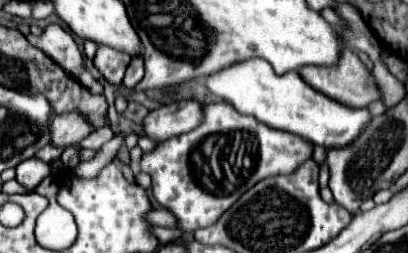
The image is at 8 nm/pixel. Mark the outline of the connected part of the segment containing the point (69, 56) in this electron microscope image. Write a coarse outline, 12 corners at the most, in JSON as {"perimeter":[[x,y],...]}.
{"perimeter":[[50,24],[40,36],[28,34],[68,74],[86,70],[70,32]]}

